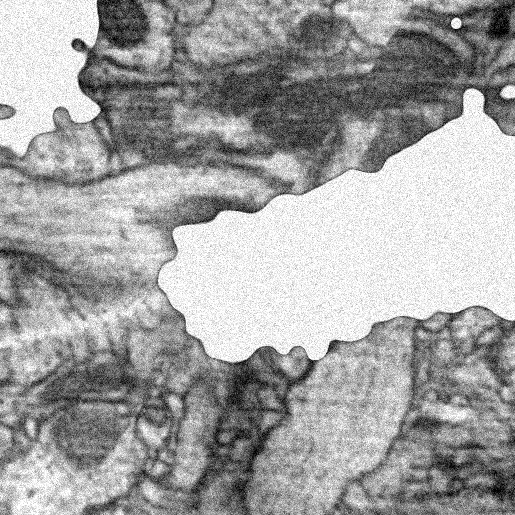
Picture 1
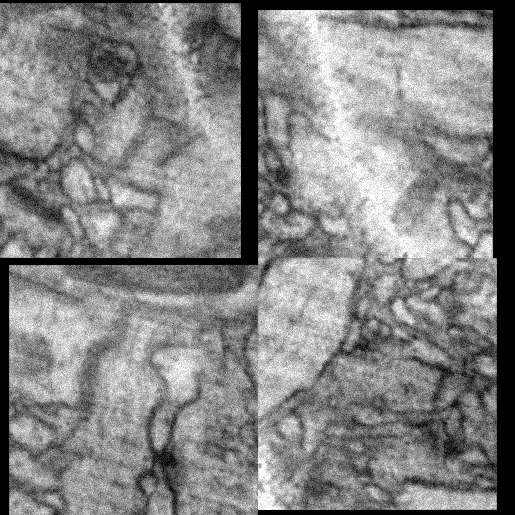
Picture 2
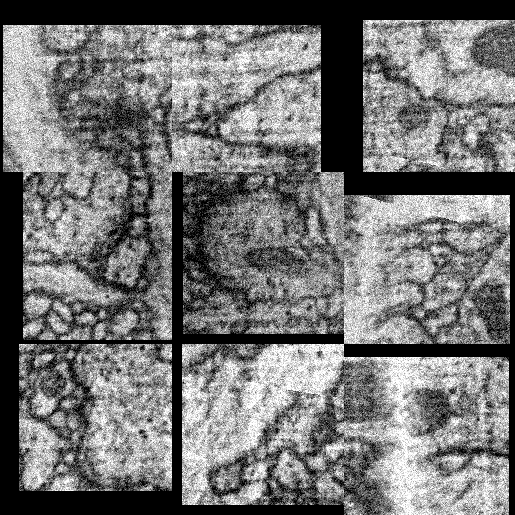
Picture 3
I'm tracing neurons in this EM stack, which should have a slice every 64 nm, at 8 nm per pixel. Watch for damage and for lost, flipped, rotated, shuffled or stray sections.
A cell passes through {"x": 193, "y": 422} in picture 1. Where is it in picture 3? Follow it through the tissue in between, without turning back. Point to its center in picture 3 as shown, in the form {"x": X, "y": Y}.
{"x": 40, "y": 446}

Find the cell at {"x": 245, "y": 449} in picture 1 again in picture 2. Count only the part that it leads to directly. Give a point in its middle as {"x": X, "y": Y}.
{"x": 159, "y": 111}

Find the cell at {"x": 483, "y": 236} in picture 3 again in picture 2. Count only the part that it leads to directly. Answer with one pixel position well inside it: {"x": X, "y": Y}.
{"x": 469, "y": 152}

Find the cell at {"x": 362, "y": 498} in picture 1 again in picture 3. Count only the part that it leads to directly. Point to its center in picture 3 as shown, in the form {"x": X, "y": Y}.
{"x": 339, "y": 302}

